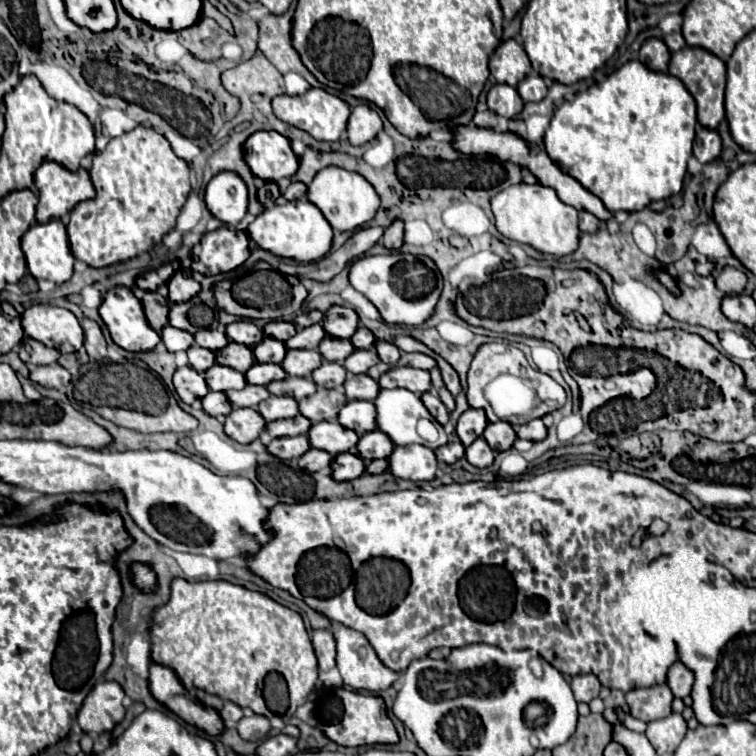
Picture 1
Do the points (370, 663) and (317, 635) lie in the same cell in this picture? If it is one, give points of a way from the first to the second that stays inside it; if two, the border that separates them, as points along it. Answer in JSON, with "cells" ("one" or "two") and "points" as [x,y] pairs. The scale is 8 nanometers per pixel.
{"cells":"two","points":[[331,629],[332,636],[336,641],[336,667]]}

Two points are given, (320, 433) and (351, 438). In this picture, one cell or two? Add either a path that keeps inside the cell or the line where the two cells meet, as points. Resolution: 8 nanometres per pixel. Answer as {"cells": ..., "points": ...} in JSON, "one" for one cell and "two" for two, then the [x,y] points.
{"cells":"one","points":[[338,436]]}

